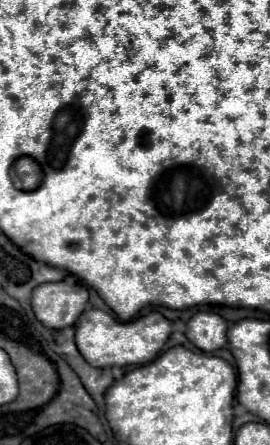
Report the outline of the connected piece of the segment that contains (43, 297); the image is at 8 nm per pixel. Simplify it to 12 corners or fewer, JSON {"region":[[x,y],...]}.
{"region":[[50,282],[32,292],[46,328],[76,322],[88,302],[80,282]]}

